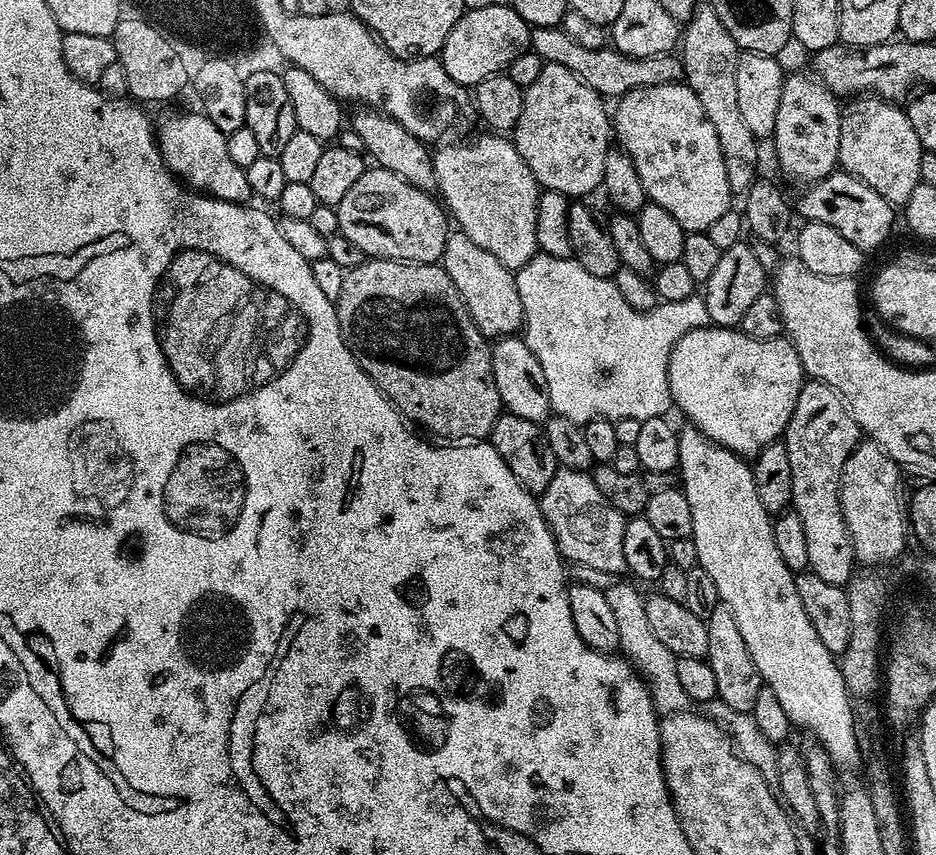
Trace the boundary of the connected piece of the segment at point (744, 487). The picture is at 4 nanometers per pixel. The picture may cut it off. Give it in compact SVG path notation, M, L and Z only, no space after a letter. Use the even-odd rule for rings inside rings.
M695 426L681 427L679 433L678 477L680 476L682 491L686 494L686 502L690 502L690 518L694 518L690 544L700 548L704 555L698 560L699 567L704 568L710 578L714 578L721 605L732 611L729 612L731 619L738 622L742 640L746 642L746 650L750 650L765 685L772 688L782 702L782 708L786 710L792 725L797 729L805 728L815 743L825 748L837 769L852 768L859 760L860 764L862 740L858 735L856 716L852 711L851 699L847 694L837 657L826 650L826 646L822 646L814 626L810 623L810 617L802 606L802 598L798 598L796 576L786 566L786 562L782 562L778 542L774 542L774 520L762 504L762 498L758 496L753 465L745 457L706 438Z

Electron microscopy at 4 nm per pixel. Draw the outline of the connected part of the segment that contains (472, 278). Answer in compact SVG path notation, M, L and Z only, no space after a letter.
M453 231L446 242L442 261L450 282L458 290L464 304L470 310L474 322L482 335L489 338L503 338L517 335L524 326L524 307L518 294L518 286L513 269L506 267L490 250L482 250L475 242L470 242L466 234Z

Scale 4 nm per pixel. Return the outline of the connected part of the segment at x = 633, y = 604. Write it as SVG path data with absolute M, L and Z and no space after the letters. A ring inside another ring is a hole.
M621 582L612 585L607 593L610 608L614 610L614 618L618 622L618 638L623 655L635 665L641 677L646 678L651 691L654 693L654 703L657 709L675 709L677 707L676 699L681 699L684 696L676 673L678 657L666 648L665 643L650 628L649 619L646 618L646 610L644 609L645 597L640 596L638 589L631 588L628 584L621 584Z

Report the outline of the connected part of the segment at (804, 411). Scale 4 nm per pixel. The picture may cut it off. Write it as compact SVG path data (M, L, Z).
M822 380L805 382L782 437L786 452L790 454L790 470L794 474L792 508L806 526L810 571L825 582L841 586L852 580L858 561L840 505L840 479L850 454L861 442L860 427L856 425L843 396Z

